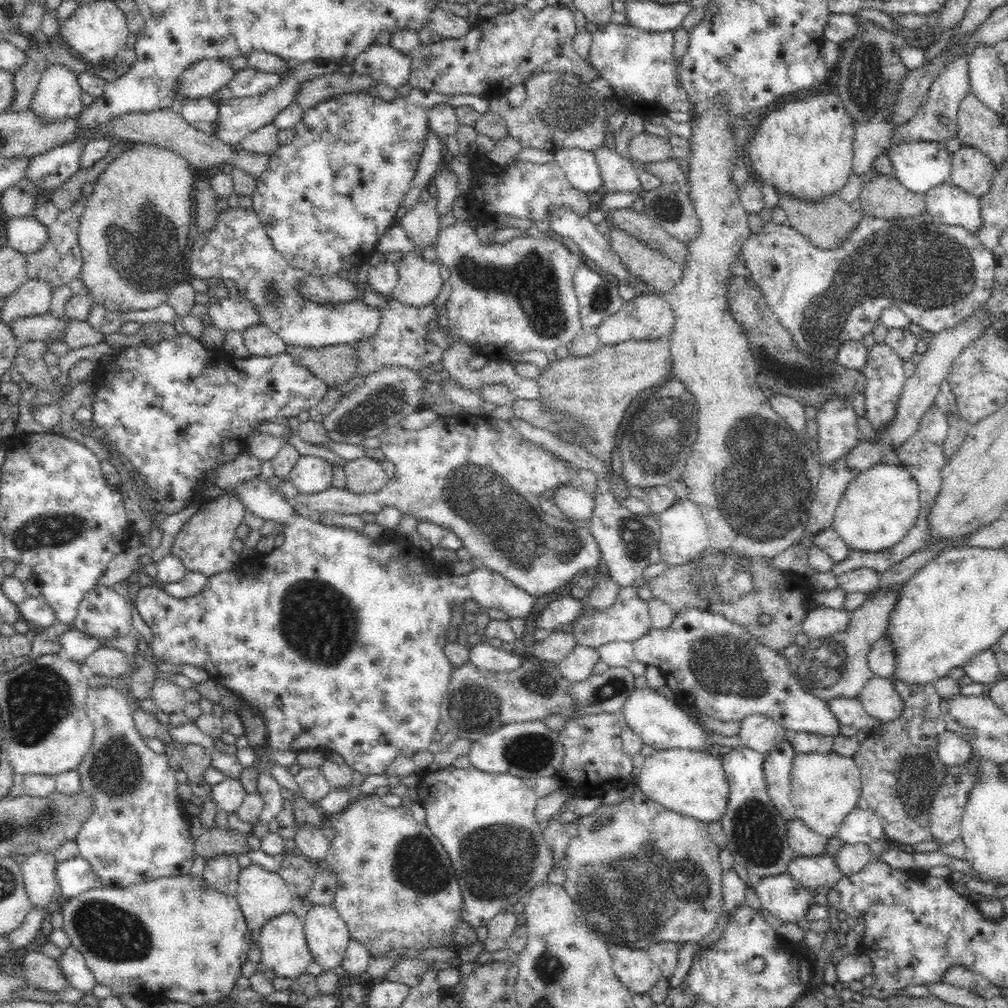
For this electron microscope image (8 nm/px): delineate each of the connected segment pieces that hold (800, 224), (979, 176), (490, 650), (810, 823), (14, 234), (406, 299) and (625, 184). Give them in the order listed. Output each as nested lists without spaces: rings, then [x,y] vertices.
[[[777,190],[776,193],[778,194],[778,206],[782,208],[782,210],[785,210],[788,224],[794,228],[794,230],[798,230],[800,234],[803,234],[814,246],[817,246],[818,248],[829,248],[832,250],[832,248],[836,248],[838,244],[842,244],[842,242],[846,241],[846,236],[850,236],[850,234],[852,234],[852,230],[858,226],[858,222],[860,222],[860,218],[862,218],[862,212],[857,207],[855,207],[855,205],[850,205],[842,200],[838,191],[834,192],[834,194],[830,194],[830,196],[826,196],[826,198],[824,198],[824,200],[820,200],[820,202],[812,202],[811,200],[798,200],[793,196],[784,196],[783,194],[779,194]]]
[[[962,145],[951,154],[950,182],[967,193],[980,197],[992,186],[995,165],[981,150]]]
[[[474,639],[469,646],[469,661],[479,669],[492,672],[510,672],[522,664],[520,655],[505,646],[496,648],[489,645],[484,639]]]
[[[796,753],[790,772],[791,798],[795,815],[810,830],[830,839],[837,835],[844,818],[857,808],[861,794],[861,776],[853,757],[828,753]]]
[[[33,216],[10,217],[6,220],[7,243],[22,254],[38,252],[48,242],[48,229]]]
[[[417,251],[404,253],[396,266],[398,280],[387,298],[399,300],[412,308],[432,305],[443,284],[440,264],[424,259]]]
[[[607,143],[592,153],[600,167],[602,185],[607,192],[630,192],[630,194],[644,192],[638,179],[640,172],[626,157],[618,154],[612,145]]]

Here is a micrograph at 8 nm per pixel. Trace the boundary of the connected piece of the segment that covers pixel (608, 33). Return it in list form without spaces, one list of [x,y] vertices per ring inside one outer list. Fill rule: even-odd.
[[[608,23],[599,25],[593,32],[593,39],[589,49],[589,62],[599,71],[604,80],[612,86],[613,99],[618,101],[627,112],[633,112],[640,118],[648,118],[653,115],[667,116],[669,112],[678,114],[688,113],[688,97],[685,89],[676,84],[678,74],[675,73],[673,55],[673,31],[649,32],[640,30],[638,27],[625,25],[624,23]]]

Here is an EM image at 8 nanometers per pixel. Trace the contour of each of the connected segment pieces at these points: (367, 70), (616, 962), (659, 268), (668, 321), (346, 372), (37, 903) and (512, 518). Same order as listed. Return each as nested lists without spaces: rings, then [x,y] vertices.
[[[372,43],[354,59],[354,73],[370,75],[380,85],[398,88],[409,82],[411,58],[388,44]]]
[[[610,945],[608,951],[616,976],[631,993],[647,993],[662,978],[661,968],[654,964],[649,950]]]
[[[610,225],[607,237],[610,248],[632,275],[652,285],[657,292],[666,294],[676,282],[680,282],[682,267],[666,258],[661,251],[650,248],[624,229],[613,225]]]
[[[653,292],[638,294],[623,307],[608,316],[598,326],[599,342],[601,345],[616,345],[625,341],[654,341],[662,338],[670,338],[674,333],[674,311],[665,296],[658,296]]]
[[[286,345],[285,353],[323,380],[328,388],[340,388],[356,374],[354,345],[332,345],[322,348]]]
[[[39,850],[27,856],[28,860],[24,862],[21,866],[23,873],[23,880],[25,883],[25,890],[30,897],[30,906],[31,907],[40,907],[46,912],[51,912],[54,909],[54,891],[57,890],[57,879],[56,870],[57,870],[57,861],[53,853],[47,852],[46,850]]]
[[[462,412],[456,417],[439,415],[434,424],[418,430],[404,430],[398,423],[377,437],[380,439],[379,448],[384,452],[385,459],[392,461],[397,470],[384,488],[372,494],[358,494],[334,487],[316,494],[298,493],[290,500],[295,511],[300,516],[316,521],[319,514],[376,514],[382,507],[393,506],[402,514],[450,529],[462,539],[462,546],[471,556],[482,562],[483,567],[506,577],[506,580],[534,599],[550,594],[556,588],[562,588],[576,576],[596,576],[602,571],[600,547],[592,536],[591,529],[578,527],[553,514],[546,514],[538,502],[538,497],[546,490],[556,490],[558,486],[566,484],[594,495],[599,477],[588,469],[575,468],[570,462],[564,462],[538,443],[526,440],[510,426],[509,421]]]

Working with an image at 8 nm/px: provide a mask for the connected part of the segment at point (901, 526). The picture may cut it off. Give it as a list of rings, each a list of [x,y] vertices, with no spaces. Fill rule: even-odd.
[[[879,463],[858,474],[841,496],[833,518],[833,529],[854,550],[880,552],[900,542],[919,515],[919,486],[908,470]]]

